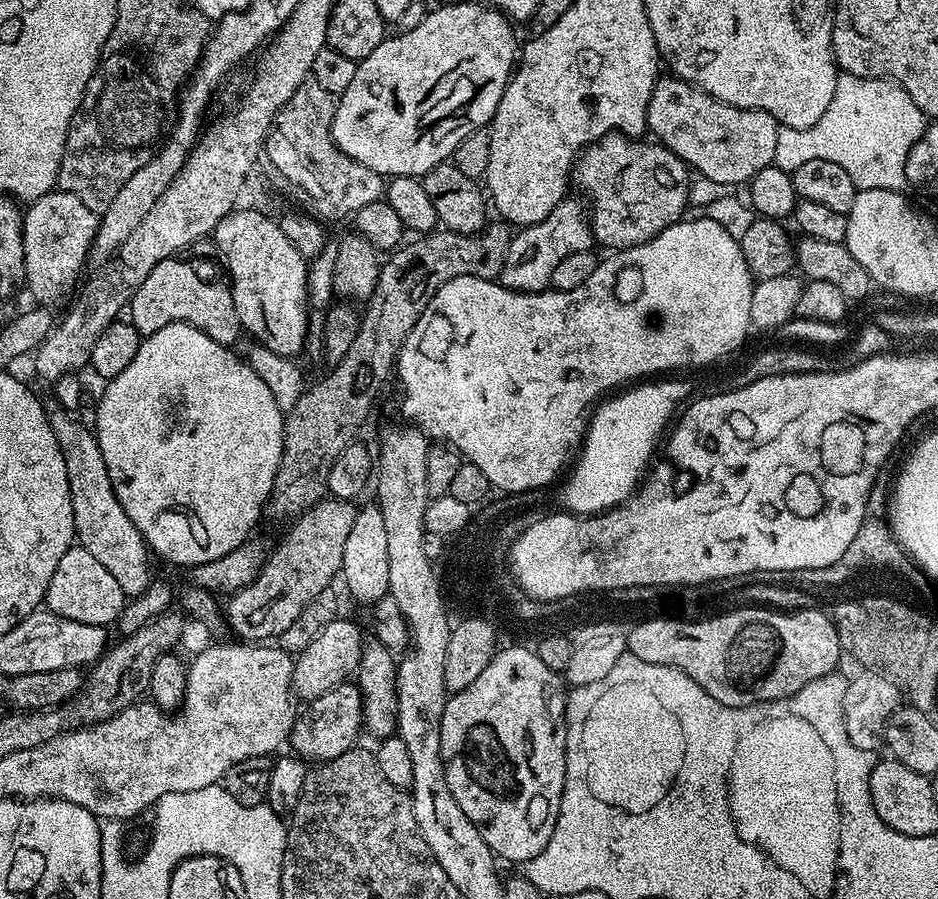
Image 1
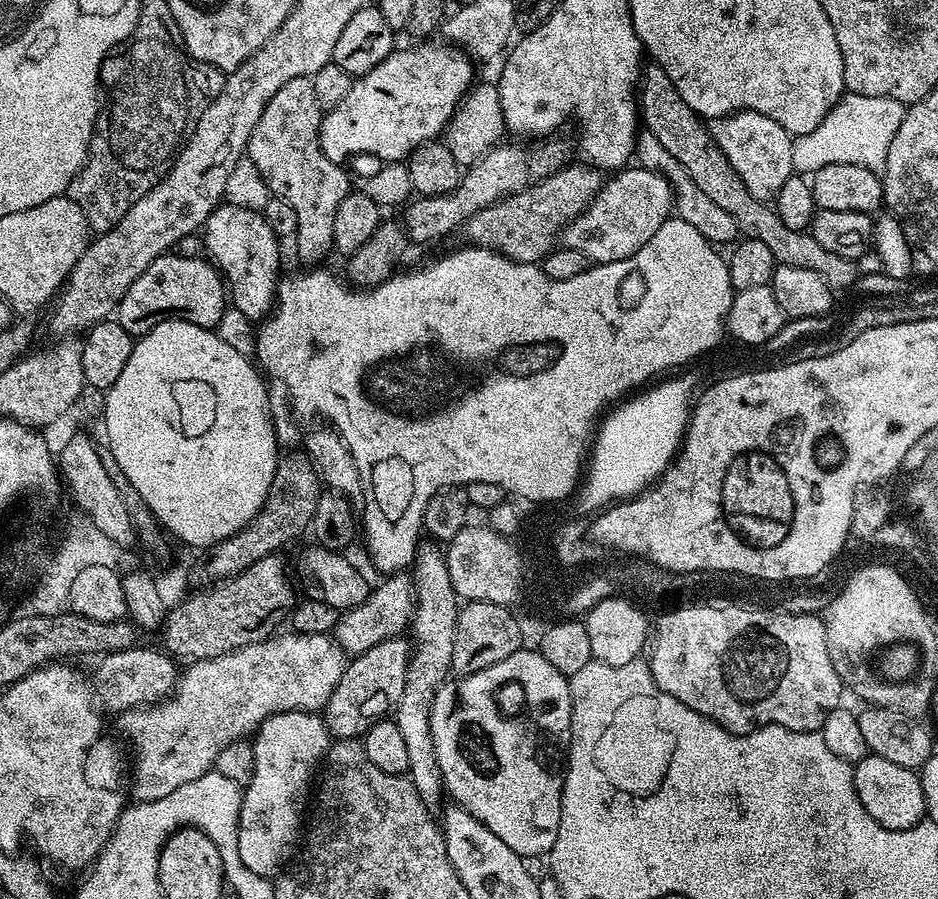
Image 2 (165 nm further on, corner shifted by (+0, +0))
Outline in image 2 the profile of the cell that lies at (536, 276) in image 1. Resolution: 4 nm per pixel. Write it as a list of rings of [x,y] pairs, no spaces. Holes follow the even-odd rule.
[[[628,166],[609,180],[612,181],[601,187],[588,208],[570,221],[562,233],[563,247],[582,250],[592,264],[609,264],[635,256],[674,212],[672,183],[660,172]]]

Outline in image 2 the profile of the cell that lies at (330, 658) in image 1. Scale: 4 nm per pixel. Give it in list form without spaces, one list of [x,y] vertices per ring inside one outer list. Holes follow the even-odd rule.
[[[392,574],[380,585],[369,591],[366,602],[339,613],[334,629],[334,639],[349,657],[361,656],[370,646],[378,646],[383,640],[395,640],[409,631],[412,623],[414,597],[412,595],[412,578],[408,574]]]

